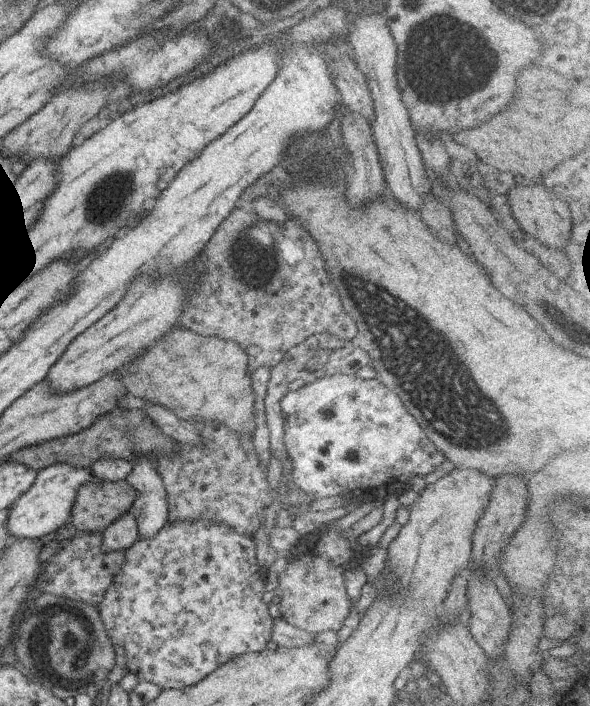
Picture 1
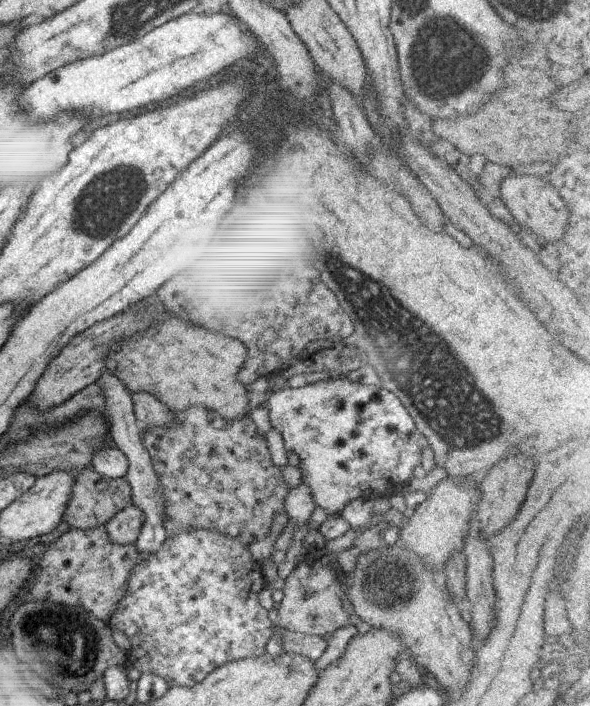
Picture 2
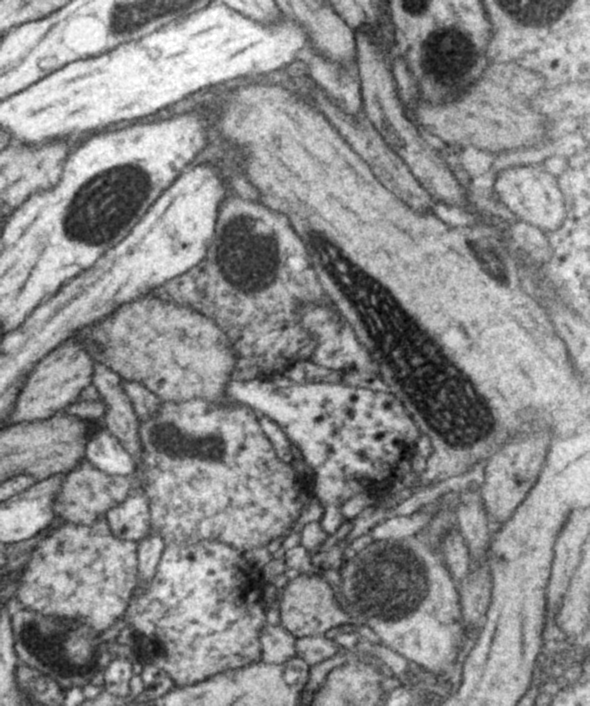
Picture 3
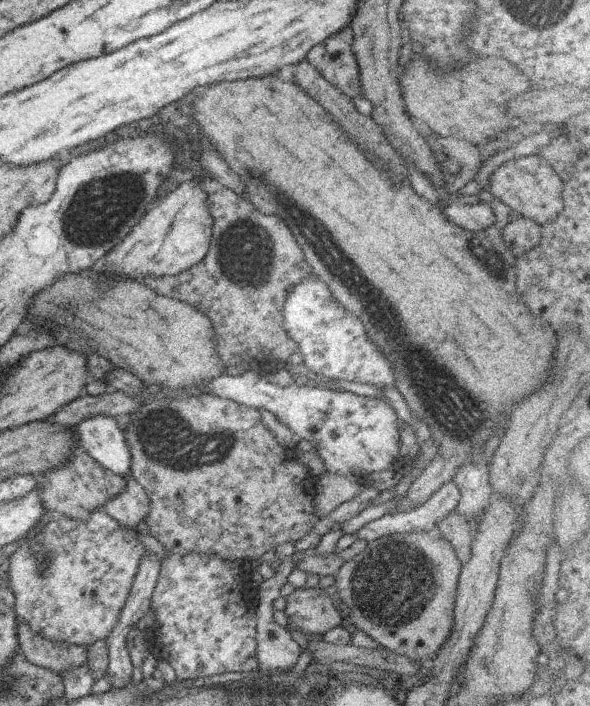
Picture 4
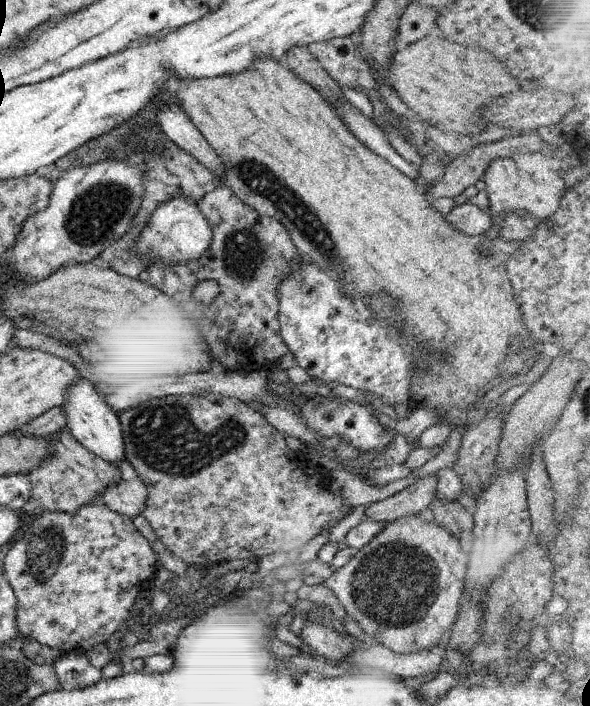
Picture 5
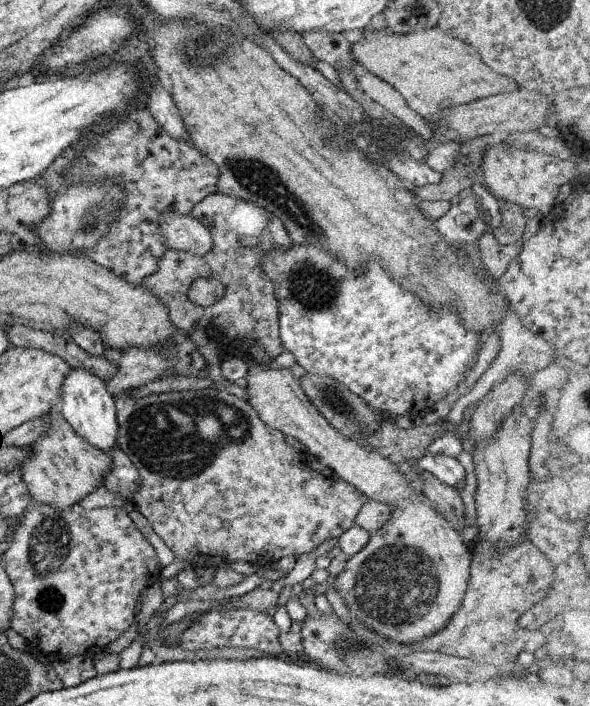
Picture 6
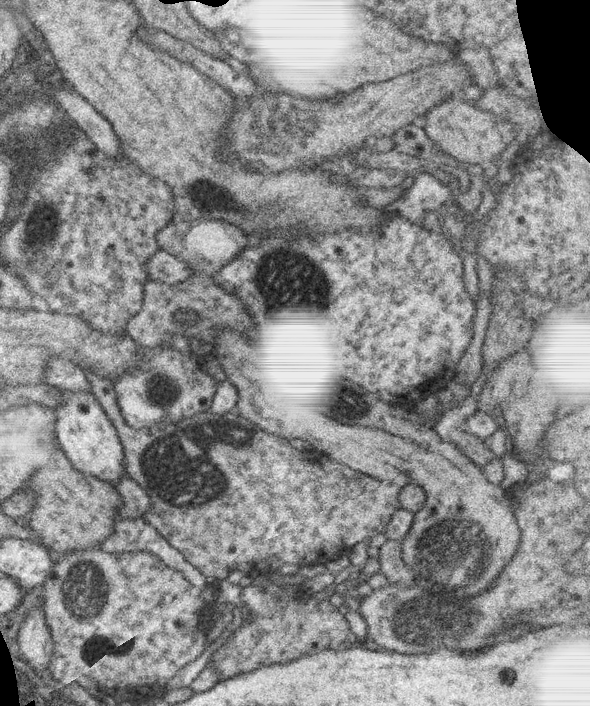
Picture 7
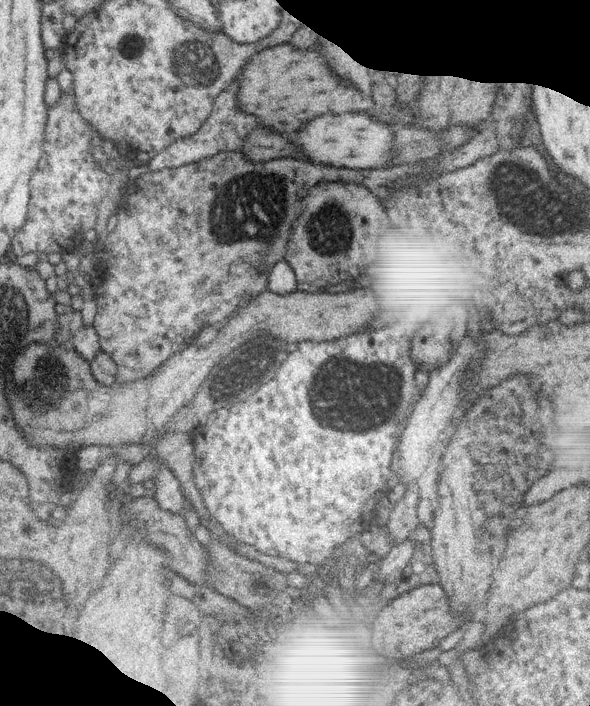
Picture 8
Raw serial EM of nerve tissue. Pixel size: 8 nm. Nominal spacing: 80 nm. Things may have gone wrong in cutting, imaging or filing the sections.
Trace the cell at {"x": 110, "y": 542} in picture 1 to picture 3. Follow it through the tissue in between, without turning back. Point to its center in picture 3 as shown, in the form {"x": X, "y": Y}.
{"x": 130, "y": 520}

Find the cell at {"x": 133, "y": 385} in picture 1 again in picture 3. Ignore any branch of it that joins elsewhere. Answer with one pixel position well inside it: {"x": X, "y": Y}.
{"x": 175, "y": 353}

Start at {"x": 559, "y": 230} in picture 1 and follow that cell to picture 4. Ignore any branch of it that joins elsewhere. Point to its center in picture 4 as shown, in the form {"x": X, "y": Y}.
{"x": 528, "y": 185}

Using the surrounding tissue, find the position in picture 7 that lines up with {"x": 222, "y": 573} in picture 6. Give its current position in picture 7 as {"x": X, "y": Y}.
{"x": 278, "y": 577}

